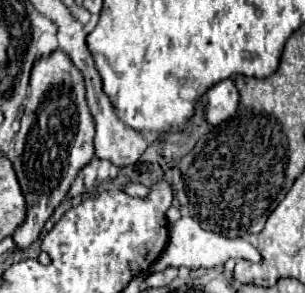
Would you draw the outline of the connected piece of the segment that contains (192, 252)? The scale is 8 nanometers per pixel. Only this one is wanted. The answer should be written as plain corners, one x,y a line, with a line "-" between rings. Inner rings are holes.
182,216
180,220
172,222
170,224
170,230
168,230
168,246
166,250
162,250
162,254
158,256
158,262
154,262
152,266
152,272
162,272
166,268
180,268
180,266
186,266
186,268
218,268
222,266
226,260
252,260
252,262
258,262
260,260
260,252
244,242
242,238
226,238
226,236
220,236
220,234
214,234
214,232
206,232
194,218
190,216

